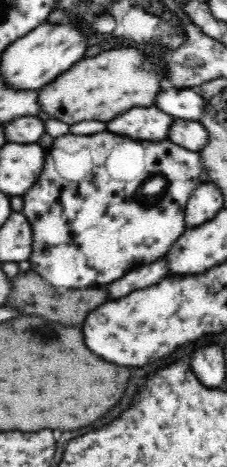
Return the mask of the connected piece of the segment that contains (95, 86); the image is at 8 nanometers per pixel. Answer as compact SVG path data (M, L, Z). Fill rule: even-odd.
M120 48L80 60L54 82L39 88L44 112L66 124L78 124L84 120L110 122L130 108L156 106L158 92L162 92L162 82L169 80L166 76L169 62L166 62L162 50L151 50L150 54L146 54L138 48Z

